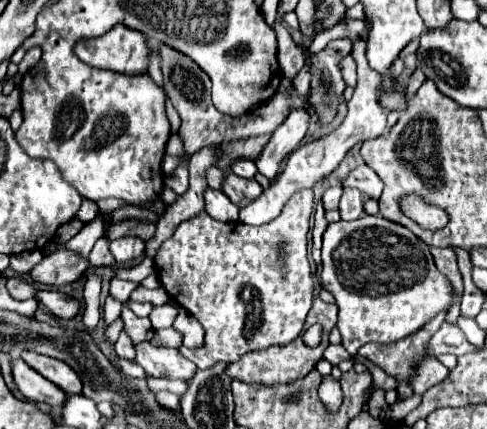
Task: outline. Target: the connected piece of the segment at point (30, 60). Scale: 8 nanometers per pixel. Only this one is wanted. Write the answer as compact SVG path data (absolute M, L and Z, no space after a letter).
M36 45L36 47L30 47L28 51L26 51L26 55L24 55L24 59L20 61L20 73L24 75L28 69L32 69L38 61L40 61L40 57L42 57L42 49Z

